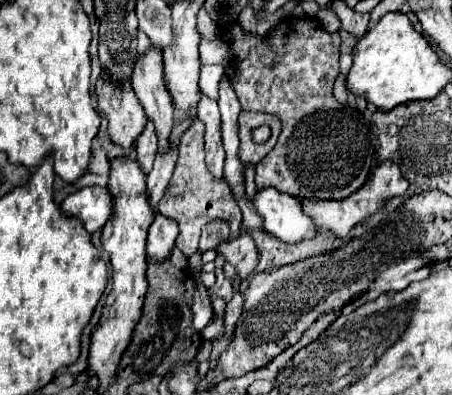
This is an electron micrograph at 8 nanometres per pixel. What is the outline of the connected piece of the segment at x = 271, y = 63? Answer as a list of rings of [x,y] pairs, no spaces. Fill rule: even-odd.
[[[287,16],[283,18],[275,28],[271,28],[265,36],[255,36],[251,32],[245,32],[237,22],[233,24],[225,24],[221,22],[219,26],[219,32],[221,34],[227,34],[229,36],[229,48],[231,48],[231,64],[235,66],[235,74],[229,74],[229,82],[231,82],[231,88],[235,90],[243,110],[259,110],[259,112],[267,112],[267,114],[277,114],[281,120],[283,120],[283,132],[281,132],[281,140],[275,144],[275,148],[257,164],[257,176],[255,176],[255,182],[257,182],[257,188],[263,188],[263,186],[273,186],[277,188],[279,192],[289,192],[293,196],[309,196],[309,198],[323,198],[323,200],[341,200],[343,196],[349,196],[351,192],[355,192],[357,188],[361,188],[361,184],[367,180],[367,174],[373,166],[373,144],[371,144],[371,122],[355,110],[355,104],[349,102],[349,104],[341,104],[333,98],[333,82],[335,78],[339,76],[339,44],[341,44],[341,38],[337,32],[327,32],[317,18],[311,18],[311,16],[305,16],[305,18],[297,18],[297,16]]]

